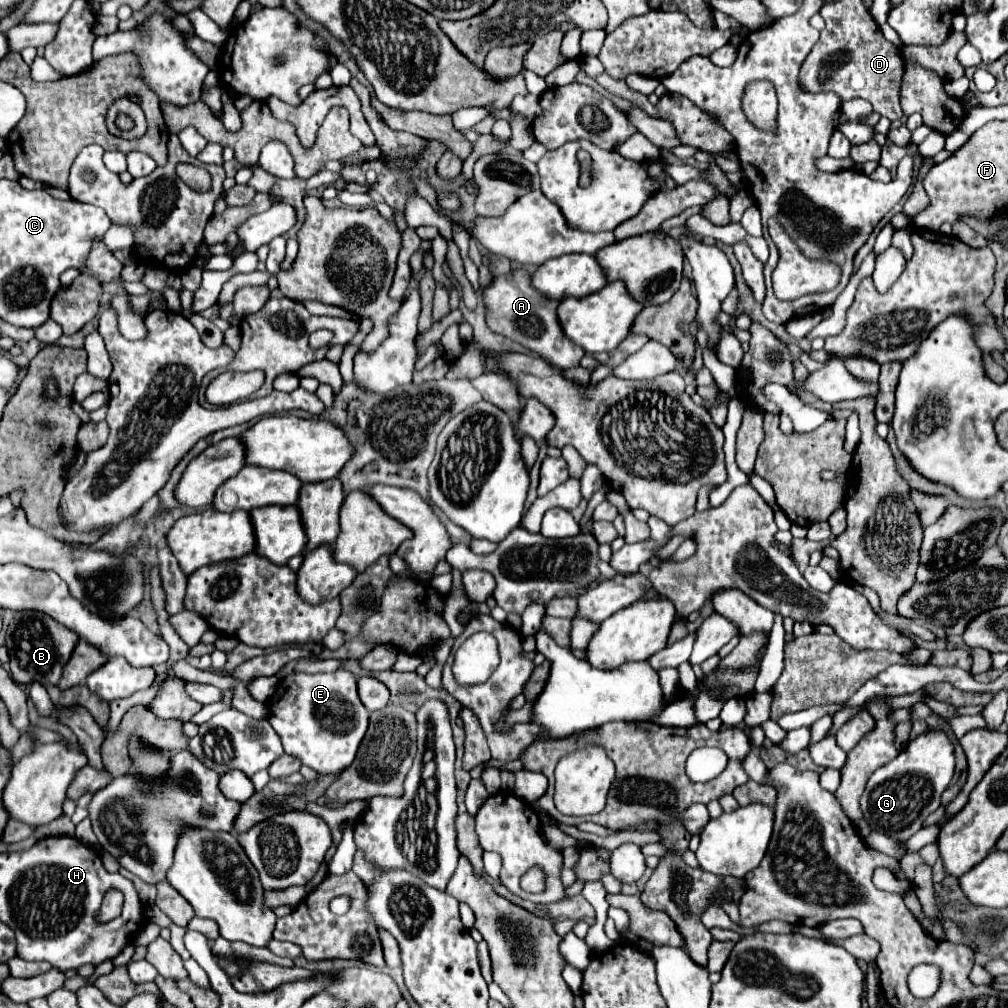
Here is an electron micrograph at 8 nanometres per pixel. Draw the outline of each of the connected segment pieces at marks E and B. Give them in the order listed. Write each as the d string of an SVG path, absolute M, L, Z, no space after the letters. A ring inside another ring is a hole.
M346 668L332 674L290 674L278 682L268 702L270 718L278 732L284 752L302 760L318 774L340 774L356 756L358 744L366 734L370 712L362 706L356 690L356 676Z
M22 610L16 612L8 624L6 632L6 646L10 654L10 672L12 678L20 684L26 682L42 682L42 684L56 684L62 676L62 668L66 666L74 646L78 644L78 634L54 618L36 612L36 610Z

